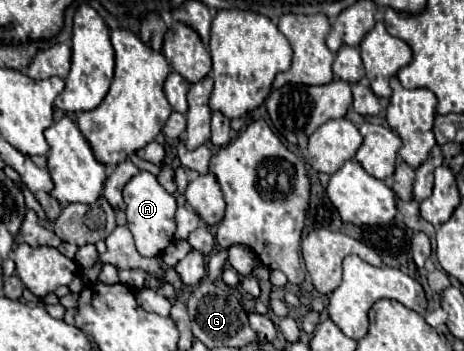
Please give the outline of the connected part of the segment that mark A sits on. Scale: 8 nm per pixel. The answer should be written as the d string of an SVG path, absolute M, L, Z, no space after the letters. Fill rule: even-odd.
M141 171L135 175L123 189L123 199L127 203L127 227L135 237L135 247L143 257L155 257L165 251L165 247L173 241L175 233L175 197L169 195L155 179L155 175Z

